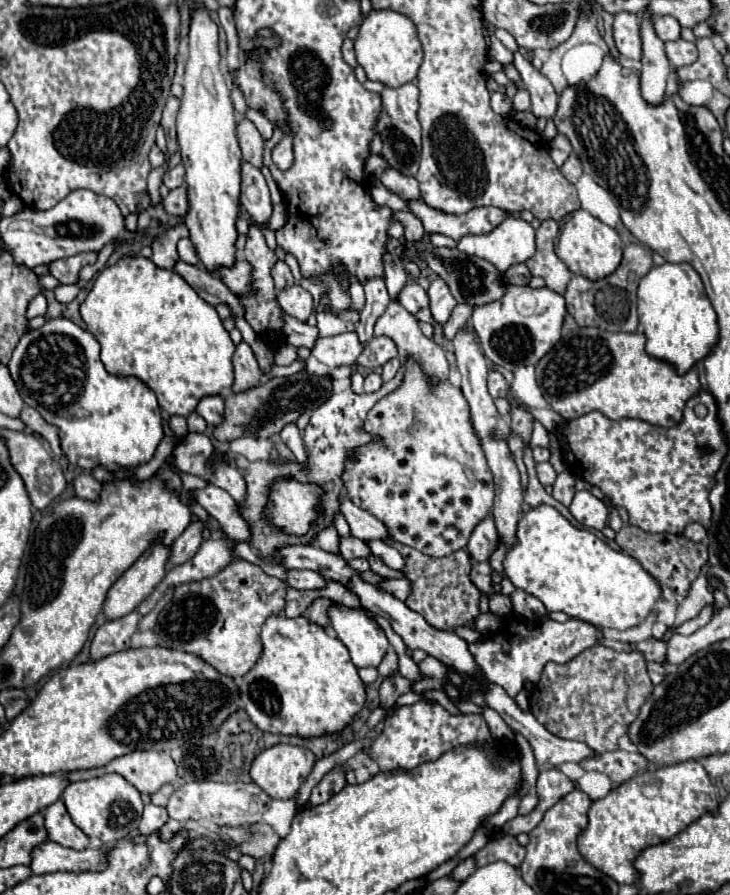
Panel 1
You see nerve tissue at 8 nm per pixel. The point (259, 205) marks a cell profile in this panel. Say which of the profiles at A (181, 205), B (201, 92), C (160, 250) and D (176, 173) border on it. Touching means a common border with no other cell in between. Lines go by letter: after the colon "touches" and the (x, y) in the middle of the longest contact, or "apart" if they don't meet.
A: apart
B: touches (240, 185)
C: apart
D: apart

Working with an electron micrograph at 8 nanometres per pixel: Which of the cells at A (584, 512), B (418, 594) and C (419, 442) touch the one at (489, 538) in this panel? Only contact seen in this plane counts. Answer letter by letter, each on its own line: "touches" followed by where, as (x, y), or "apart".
A: apart
B: touches (469, 557)
C: touches (474, 530)

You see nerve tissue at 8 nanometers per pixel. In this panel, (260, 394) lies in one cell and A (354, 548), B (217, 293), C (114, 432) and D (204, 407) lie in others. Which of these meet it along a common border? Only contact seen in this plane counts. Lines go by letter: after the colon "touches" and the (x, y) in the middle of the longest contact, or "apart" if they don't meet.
A: apart
B: apart
C: apart
D: touches (223, 412)

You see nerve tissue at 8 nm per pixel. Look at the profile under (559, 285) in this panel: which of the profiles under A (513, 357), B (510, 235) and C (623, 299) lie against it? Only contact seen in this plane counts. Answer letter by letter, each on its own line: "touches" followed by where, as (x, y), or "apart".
A: touches (554, 291)
B: touches (535, 245)
C: touches (566, 284)

